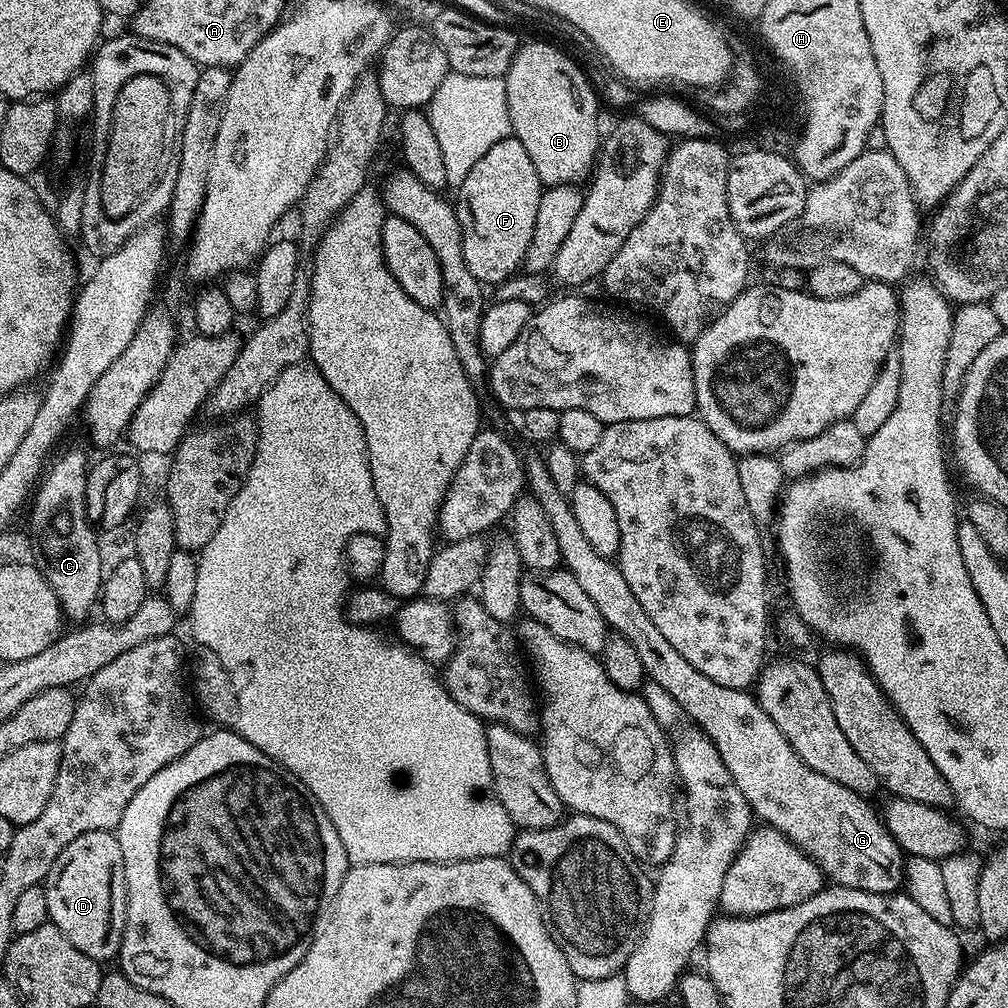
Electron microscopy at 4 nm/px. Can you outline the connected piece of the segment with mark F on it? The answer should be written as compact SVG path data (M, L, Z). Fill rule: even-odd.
M509 138L498 142L498 146L490 146L486 155L477 162L474 170L466 174L466 178L458 186L460 192L454 196L456 217L462 226L462 246L466 266L474 278L478 278L485 286L495 286L517 275L516 268L525 263L528 247L534 234L536 219L540 213L540 194L542 185L538 178L538 170L534 170L534 162L530 162L530 154L522 147L522 142Z

